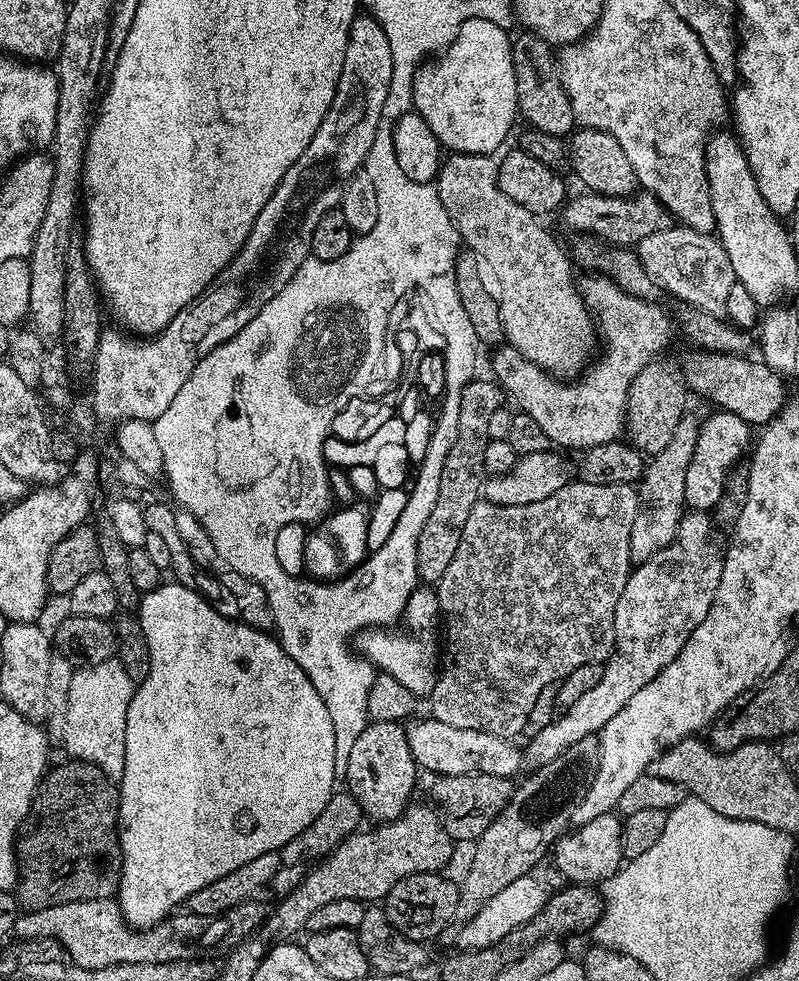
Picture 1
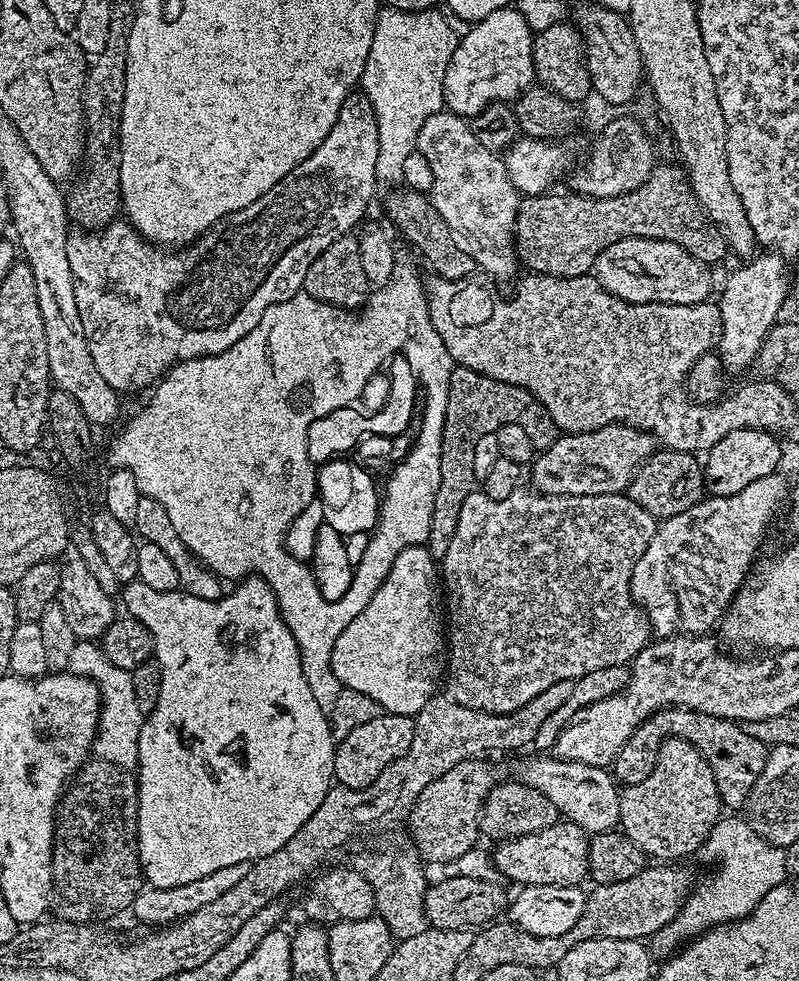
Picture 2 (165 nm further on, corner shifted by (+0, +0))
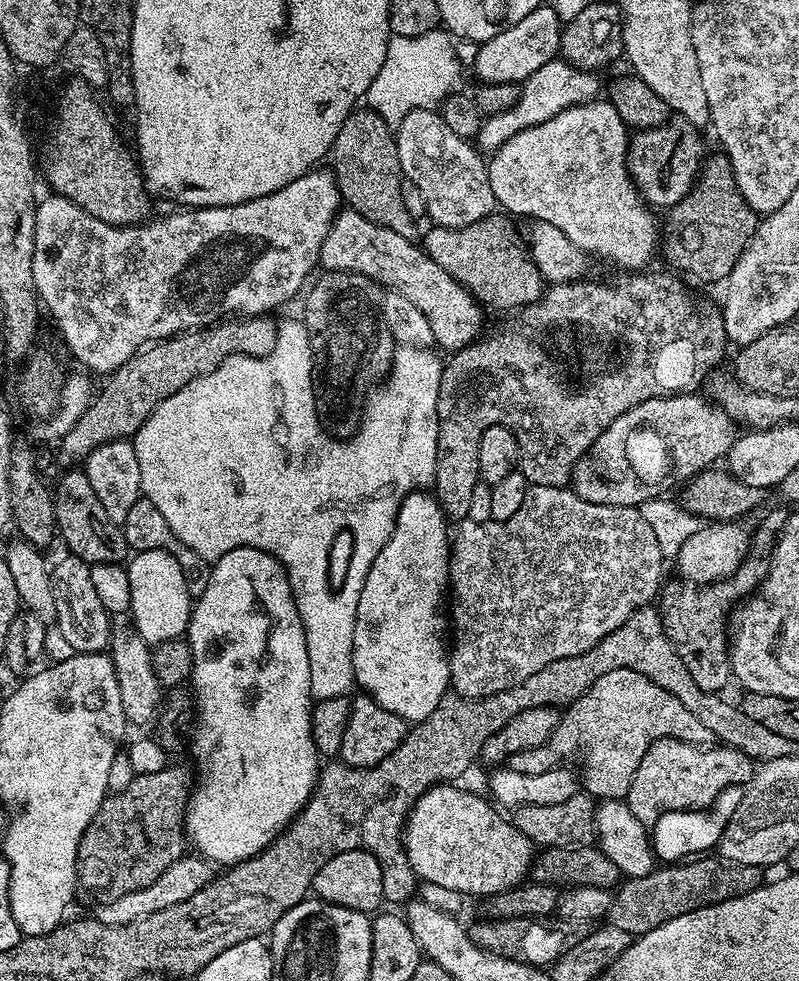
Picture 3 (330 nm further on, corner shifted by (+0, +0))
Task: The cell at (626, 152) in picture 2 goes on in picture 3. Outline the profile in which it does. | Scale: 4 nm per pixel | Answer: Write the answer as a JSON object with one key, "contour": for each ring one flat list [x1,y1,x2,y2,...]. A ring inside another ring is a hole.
{"contour":[[672,114,668,121,657,128,642,128,631,133,628,141,628,172,632,175,632,183,636,185,636,191,640,193,645,204,656,210,667,210,682,198,696,184,696,178,700,174,700,165,706,159,704,152,704,140,701,129,695,128,686,118]]}

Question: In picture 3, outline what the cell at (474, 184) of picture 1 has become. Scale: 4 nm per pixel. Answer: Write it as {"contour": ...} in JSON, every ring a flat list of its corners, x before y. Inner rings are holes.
{"contour":[[431,108,410,110,410,114,395,125,394,135,405,181,418,186,422,198,426,198,426,216,432,219,433,225,465,228,497,211,485,157,476,154,478,148,471,139,454,134,439,111]]}

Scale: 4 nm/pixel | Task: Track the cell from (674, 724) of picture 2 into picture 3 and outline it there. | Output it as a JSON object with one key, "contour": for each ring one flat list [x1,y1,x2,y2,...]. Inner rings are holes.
{"contour":[[629,668,622,670,610,670,610,674,602,674,586,694,567,705,563,709,560,724,554,730,554,734,542,746,534,746,534,750,522,750,514,754,506,762,507,767,518,770,518,774,546,774,546,770,561,767,567,756,577,752,580,755,580,764,584,767,582,772,582,788,587,795,600,800,624,800,627,797,630,786,634,782,634,774,650,746,657,738,669,740,681,740,687,744,699,744,708,746,713,743,713,736,710,730,699,718,694,718,682,702,674,694,662,690,650,678,638,674]]}

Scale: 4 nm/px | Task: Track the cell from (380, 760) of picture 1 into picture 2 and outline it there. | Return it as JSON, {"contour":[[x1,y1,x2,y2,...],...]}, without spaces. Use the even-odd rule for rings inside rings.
{"contour":[[393,712,381,714,371,722,365,722,346,734,346,738,336,745,336,757,334,758,334,780,337,785,345,788,365,788,390,766,414,742,416,733,416,720,410,716,399,716]]}

